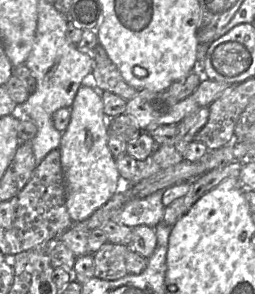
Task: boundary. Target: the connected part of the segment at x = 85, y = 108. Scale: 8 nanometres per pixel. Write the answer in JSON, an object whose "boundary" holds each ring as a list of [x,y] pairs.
{"boundary":[[[91,85],[79,88],[71,106],[70,122],[62,133],[59,152],[66,190],[66,207],[74,223],[86,220],[120,189],[122,180],[108,147],[108,121],[101,92]]]}

